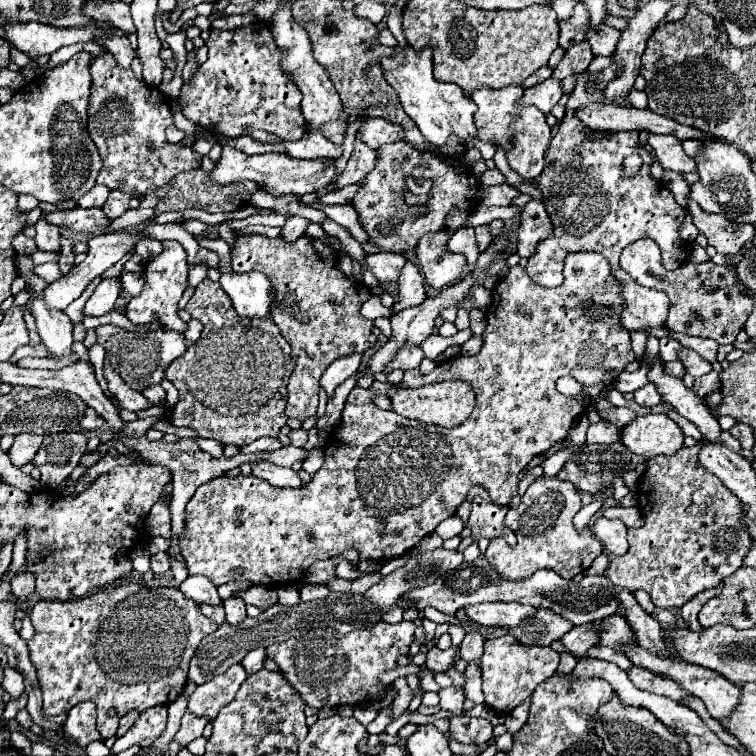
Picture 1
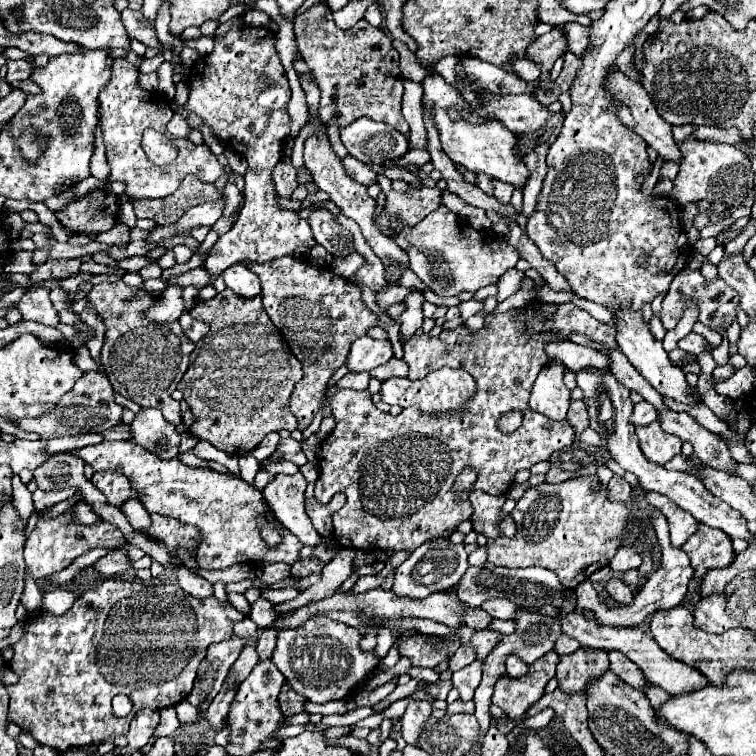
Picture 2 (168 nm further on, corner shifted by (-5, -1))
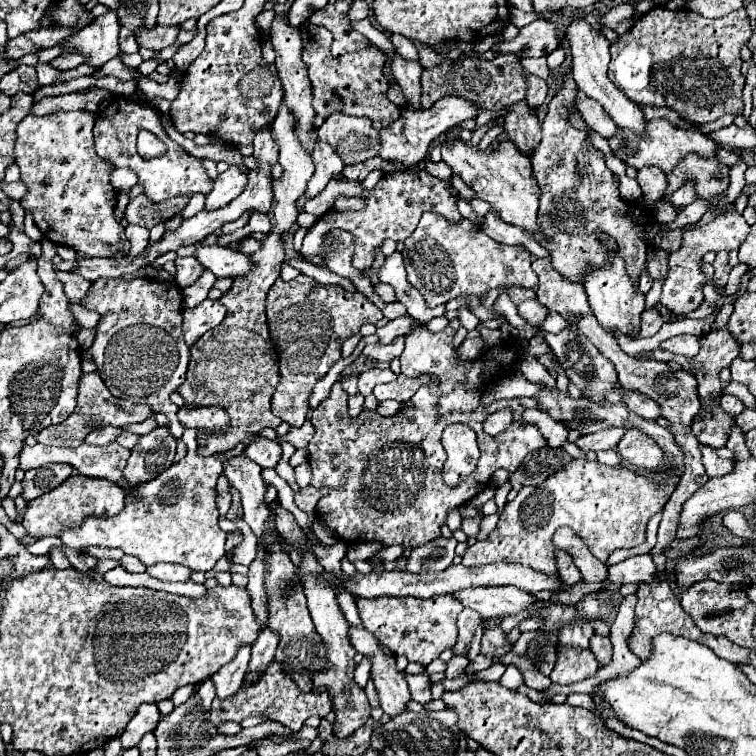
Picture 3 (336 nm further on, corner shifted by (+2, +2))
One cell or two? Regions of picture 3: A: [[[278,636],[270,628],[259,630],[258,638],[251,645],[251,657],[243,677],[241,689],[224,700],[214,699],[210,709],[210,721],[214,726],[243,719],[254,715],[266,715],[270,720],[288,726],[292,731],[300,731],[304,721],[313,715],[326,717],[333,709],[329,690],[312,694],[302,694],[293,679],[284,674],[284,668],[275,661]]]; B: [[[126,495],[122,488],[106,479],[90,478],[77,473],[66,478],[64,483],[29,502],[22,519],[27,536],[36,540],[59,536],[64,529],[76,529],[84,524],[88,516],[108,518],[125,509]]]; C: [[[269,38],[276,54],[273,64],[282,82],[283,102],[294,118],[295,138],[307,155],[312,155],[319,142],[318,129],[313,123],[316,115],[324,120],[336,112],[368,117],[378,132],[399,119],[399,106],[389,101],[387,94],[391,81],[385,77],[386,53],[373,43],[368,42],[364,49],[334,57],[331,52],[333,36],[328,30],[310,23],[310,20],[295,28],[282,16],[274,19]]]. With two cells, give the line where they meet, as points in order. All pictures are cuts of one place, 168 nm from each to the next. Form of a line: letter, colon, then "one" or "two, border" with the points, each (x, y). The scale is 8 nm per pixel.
A: two, border (274, 659), (251, 685), (241, 688)
B: one
C: two, border (298, 28), (301, 39), (300, 57), (310, 81), (312, 93), (311, 107), (316, 114)

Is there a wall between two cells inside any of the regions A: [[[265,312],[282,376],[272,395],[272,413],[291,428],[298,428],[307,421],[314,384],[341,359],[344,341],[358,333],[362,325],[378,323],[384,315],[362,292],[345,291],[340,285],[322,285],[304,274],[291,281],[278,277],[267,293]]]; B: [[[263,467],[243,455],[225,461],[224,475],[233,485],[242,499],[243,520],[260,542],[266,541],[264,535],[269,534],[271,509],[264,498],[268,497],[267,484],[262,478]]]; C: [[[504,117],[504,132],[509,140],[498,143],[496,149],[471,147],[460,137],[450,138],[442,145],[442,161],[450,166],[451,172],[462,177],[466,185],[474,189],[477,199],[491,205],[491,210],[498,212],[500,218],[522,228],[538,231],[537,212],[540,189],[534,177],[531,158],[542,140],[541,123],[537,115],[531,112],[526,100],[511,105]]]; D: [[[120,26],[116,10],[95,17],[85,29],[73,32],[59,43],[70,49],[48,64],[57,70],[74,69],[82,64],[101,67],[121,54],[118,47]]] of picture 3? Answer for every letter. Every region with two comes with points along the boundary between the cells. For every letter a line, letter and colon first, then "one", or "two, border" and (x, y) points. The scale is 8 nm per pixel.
A: one
B: one
C: two, border (509, 140), (519, 150), (530, 158)
D: two, border (61, 56), (72, 53), (80, 54), (86, 59), (85, 63)

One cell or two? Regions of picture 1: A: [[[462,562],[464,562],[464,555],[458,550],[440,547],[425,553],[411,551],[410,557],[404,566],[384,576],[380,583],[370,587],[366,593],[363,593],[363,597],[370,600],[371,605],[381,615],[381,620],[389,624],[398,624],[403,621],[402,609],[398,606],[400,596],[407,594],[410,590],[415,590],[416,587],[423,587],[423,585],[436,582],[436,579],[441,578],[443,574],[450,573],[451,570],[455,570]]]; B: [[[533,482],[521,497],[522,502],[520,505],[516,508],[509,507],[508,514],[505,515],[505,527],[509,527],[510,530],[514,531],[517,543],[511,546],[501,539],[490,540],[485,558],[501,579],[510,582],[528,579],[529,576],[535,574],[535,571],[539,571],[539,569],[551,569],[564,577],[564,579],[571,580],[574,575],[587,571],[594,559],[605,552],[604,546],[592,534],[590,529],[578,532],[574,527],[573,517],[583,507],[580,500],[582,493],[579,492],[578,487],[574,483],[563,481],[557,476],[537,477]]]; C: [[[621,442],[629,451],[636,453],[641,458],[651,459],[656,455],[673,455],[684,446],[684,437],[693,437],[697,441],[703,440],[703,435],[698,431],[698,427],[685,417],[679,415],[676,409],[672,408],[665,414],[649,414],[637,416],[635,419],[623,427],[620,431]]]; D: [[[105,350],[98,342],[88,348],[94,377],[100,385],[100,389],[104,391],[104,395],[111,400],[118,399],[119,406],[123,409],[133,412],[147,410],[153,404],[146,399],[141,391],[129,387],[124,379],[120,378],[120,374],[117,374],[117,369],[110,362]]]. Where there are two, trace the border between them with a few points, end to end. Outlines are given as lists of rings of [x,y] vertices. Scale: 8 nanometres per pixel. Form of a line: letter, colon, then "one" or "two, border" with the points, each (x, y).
A: one
B: one
C: two, border (664, 414), (681, 429), (684, 436)
D: two, border (106, 353), (103, 357), (103, 378), (107, 383), (107, 389), (115, 397)

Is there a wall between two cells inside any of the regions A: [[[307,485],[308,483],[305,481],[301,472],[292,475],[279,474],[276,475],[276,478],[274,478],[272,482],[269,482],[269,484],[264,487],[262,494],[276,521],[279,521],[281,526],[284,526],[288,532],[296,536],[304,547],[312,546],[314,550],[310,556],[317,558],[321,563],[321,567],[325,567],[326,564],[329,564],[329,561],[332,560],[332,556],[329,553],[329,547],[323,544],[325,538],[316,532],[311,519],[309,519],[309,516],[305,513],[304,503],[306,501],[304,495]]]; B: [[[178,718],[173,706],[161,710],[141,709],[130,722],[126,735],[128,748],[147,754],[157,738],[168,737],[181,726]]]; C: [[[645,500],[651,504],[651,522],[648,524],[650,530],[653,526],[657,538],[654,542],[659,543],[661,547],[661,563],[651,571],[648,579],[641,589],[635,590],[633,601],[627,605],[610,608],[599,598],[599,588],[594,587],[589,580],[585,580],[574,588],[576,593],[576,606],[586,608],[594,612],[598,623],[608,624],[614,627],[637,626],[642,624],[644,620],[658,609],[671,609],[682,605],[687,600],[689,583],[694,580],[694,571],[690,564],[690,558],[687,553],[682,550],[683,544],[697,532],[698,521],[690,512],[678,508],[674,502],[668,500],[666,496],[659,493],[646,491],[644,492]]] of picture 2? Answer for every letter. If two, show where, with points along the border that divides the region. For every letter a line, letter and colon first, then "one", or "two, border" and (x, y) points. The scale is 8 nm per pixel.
A: one
B: two, border (160, 710), (158, 712), (159, 722), (152, 730), (148, 741), (140, 750)
C: two, border (651, 508), (657, 509), (666, 519), (670, 542), (674, 546), (681, 548)

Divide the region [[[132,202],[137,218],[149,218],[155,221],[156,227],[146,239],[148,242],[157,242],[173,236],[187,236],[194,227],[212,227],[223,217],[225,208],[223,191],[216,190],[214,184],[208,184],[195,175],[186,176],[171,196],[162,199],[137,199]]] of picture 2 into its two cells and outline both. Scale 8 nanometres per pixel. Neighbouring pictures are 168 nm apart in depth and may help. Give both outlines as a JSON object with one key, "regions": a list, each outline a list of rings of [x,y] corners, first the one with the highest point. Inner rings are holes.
{"regions":[[[[188,175],[181,181],[177,191],[162,199],[132,200],[135,216],[155,221],[156,226],[168,226],[178,222],[193,206],[218,200],[223,191],[216,190],[214,184],[208,184],[195,175]]],[[[225,198],[198,204],[183,213],[178,222],[168,226],[156,226],[146,239],[148,242],[157,242],[163,238],[175,236],[187,236],[194,227],[212,227],[213,224],[223,217]]]]}

